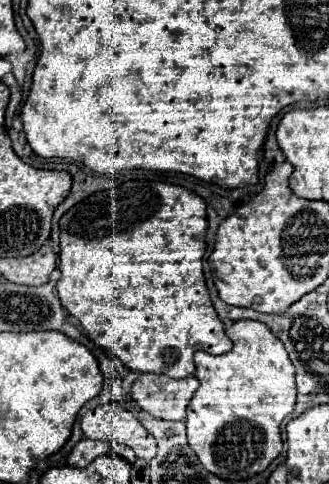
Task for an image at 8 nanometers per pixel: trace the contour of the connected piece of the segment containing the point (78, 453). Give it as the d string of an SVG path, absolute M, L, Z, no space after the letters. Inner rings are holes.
M83 438L83 440L77 442L73 452L69 454L69 464L75 466L75 468L87 468L97 456L107 454L107 452L109 452L107 442L95 442L95 440Z

